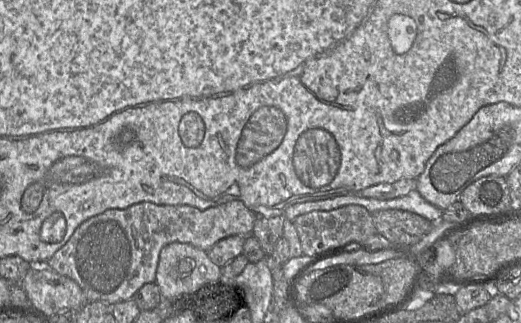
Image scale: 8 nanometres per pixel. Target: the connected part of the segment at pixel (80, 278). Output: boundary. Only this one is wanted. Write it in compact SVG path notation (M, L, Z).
M239 200L199 209L190 205L158 205L140 202L125 209L108 209L93 216L74 231L70 239L48 260L46 267L75 281L87 301L101 301L114 305L132 299L146 283L155 282L161 249L173 242L188 243L208 252L218 241L229 236L251 235L256 214Z

